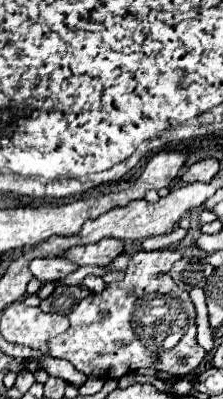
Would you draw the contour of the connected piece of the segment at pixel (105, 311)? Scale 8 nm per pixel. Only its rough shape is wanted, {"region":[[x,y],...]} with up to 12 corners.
{"region":[[177,250],[133,254],[125,278],[69,312],[49,356],[85,376],[191,374],[195,308]]}

